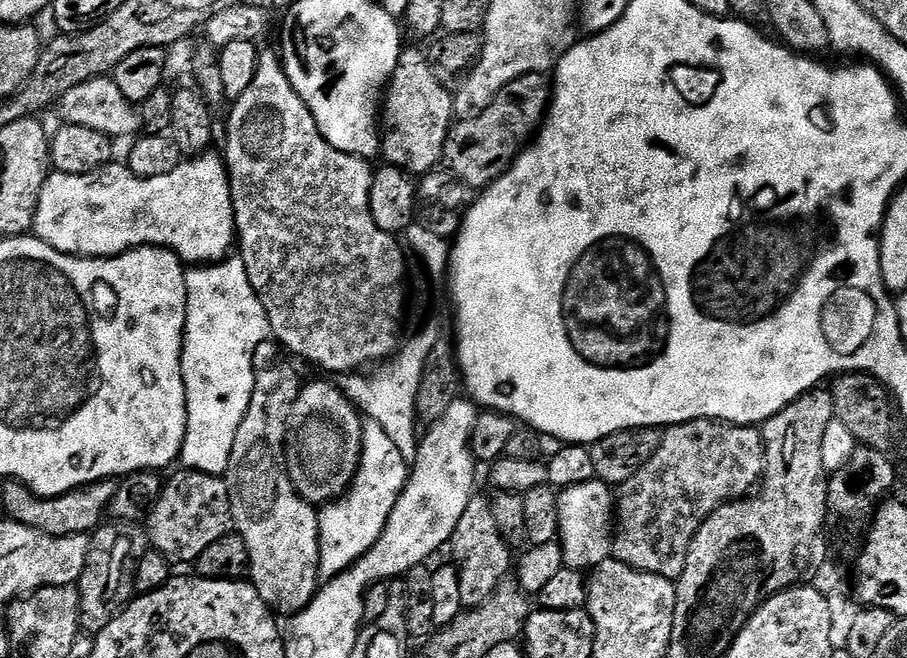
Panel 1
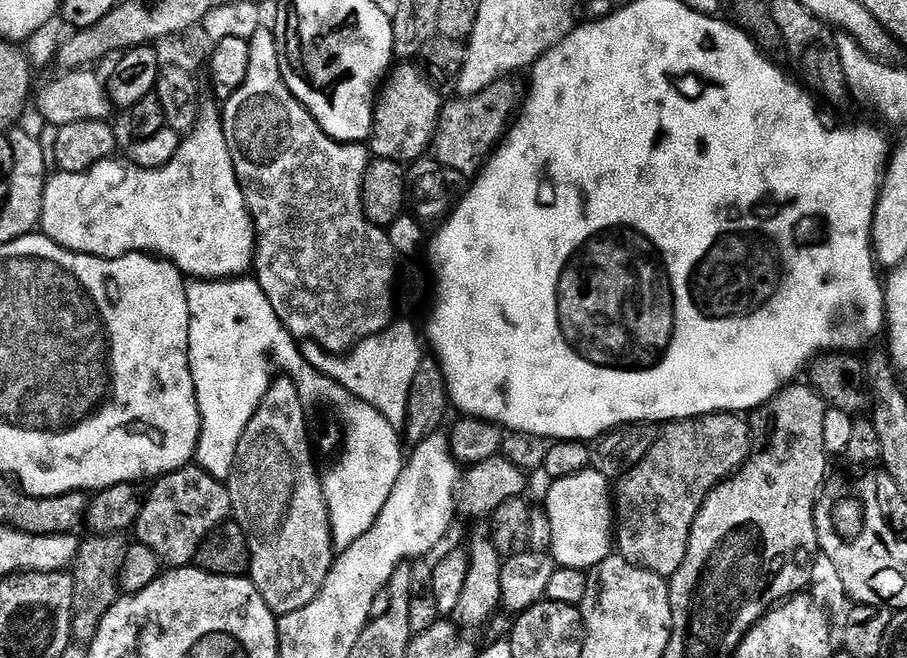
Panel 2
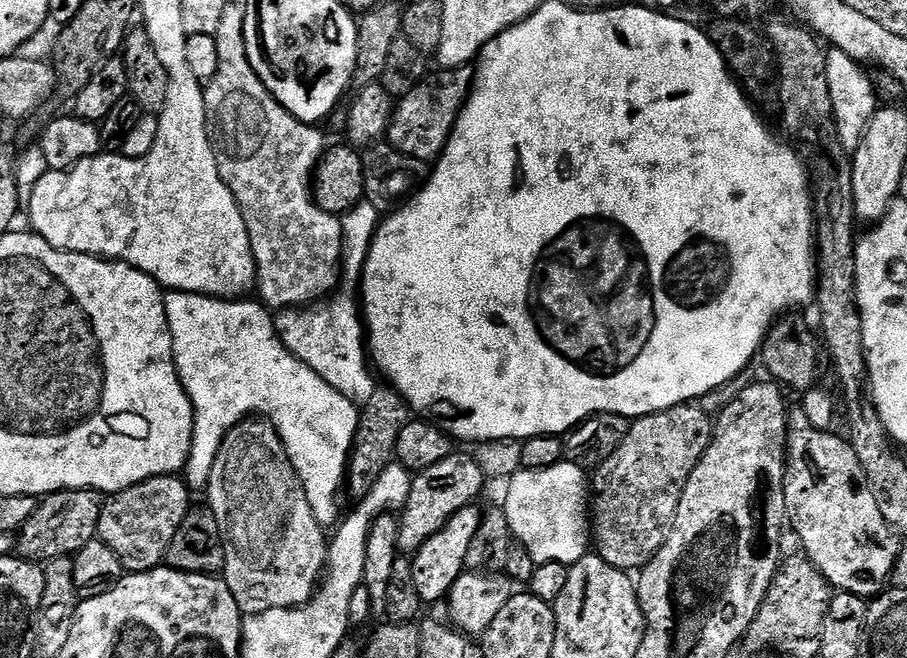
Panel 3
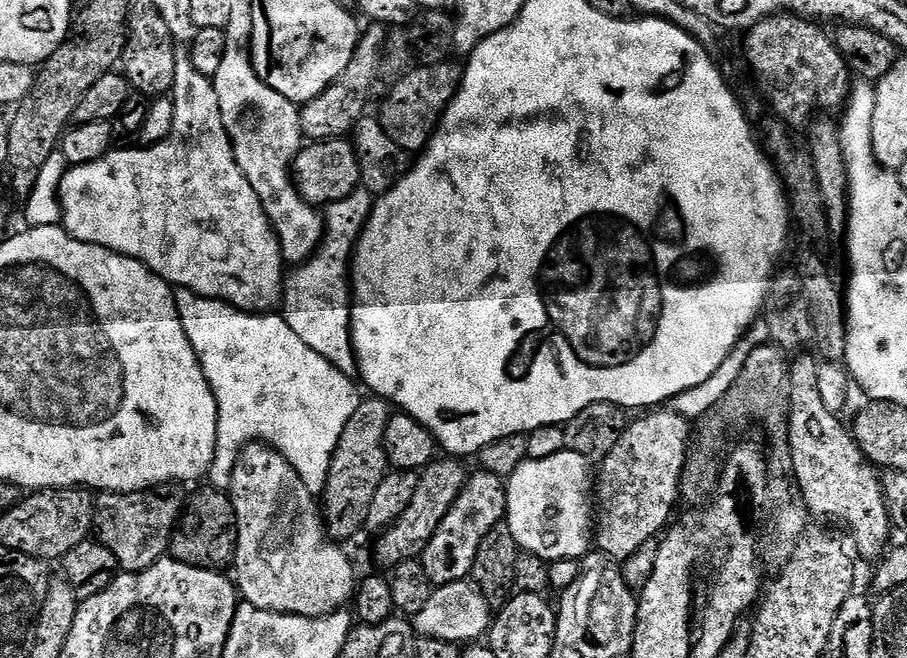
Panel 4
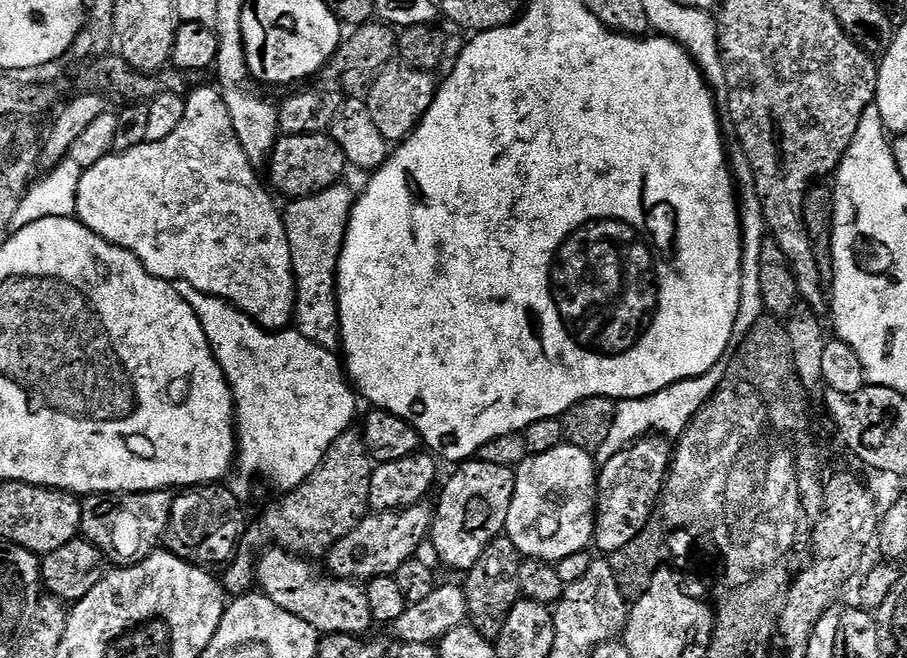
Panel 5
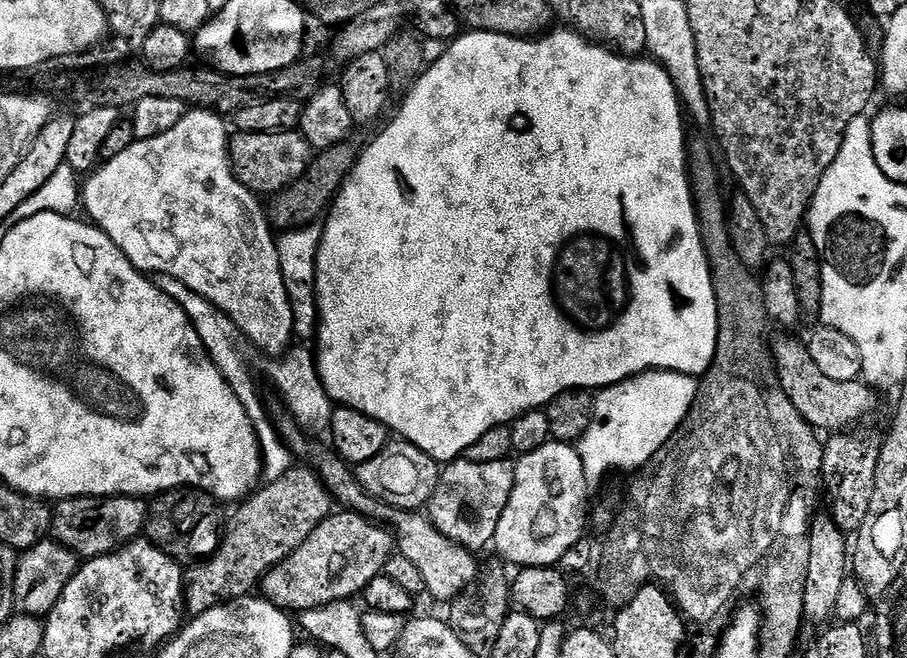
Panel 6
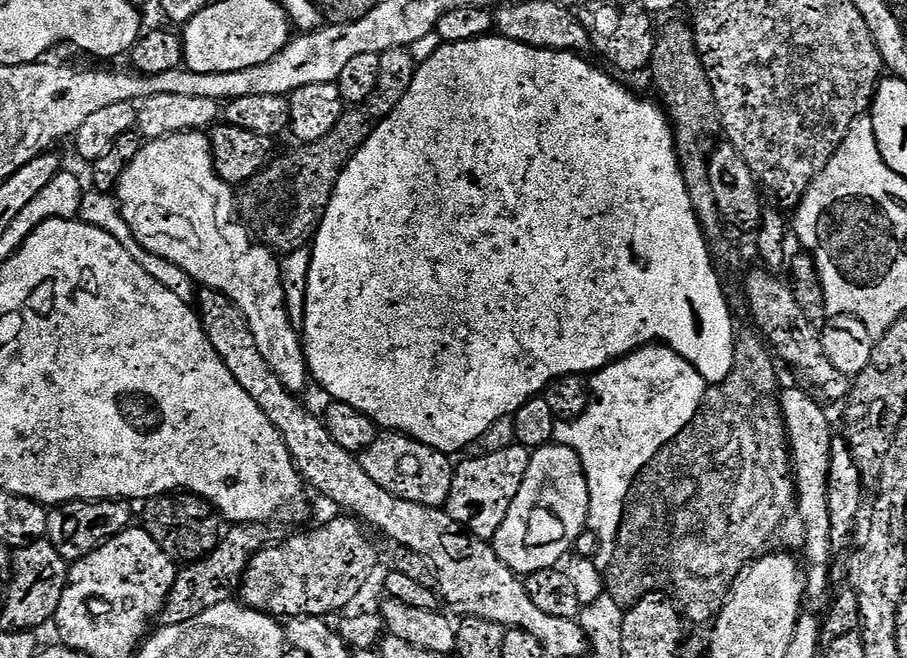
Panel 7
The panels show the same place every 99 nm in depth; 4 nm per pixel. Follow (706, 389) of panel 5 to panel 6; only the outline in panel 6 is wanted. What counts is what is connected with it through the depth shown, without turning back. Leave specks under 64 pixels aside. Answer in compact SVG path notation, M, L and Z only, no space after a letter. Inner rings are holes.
M653 370L599 389L592 401L592 421L578 442L589 481L596 482L607 472L616 472L619 468L639 470L648 464L688 417L697 387L697 377Z

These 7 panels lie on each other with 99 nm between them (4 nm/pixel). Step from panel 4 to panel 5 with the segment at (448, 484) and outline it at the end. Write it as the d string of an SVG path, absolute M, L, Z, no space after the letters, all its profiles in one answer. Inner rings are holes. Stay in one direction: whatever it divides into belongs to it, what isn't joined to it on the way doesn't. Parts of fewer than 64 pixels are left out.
M425 503L412 505L401 510L372 512L365 515L356 527L337 540L329 550L327 571L335 579L353 582L368 582L376 577L394 576L404 564L413 559L424 540L429 537L432 524L432 510Z

